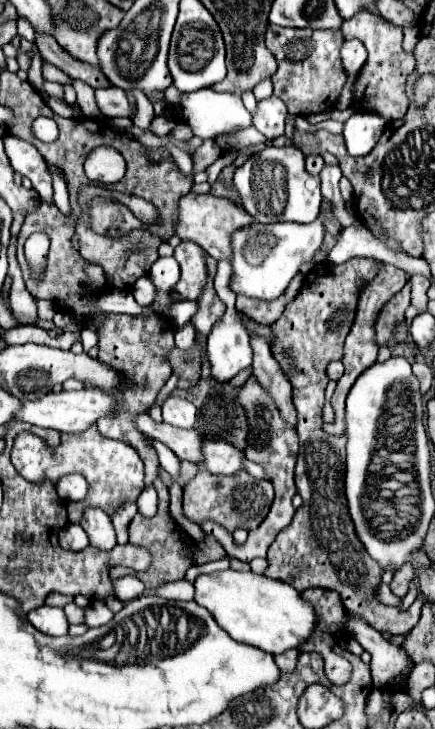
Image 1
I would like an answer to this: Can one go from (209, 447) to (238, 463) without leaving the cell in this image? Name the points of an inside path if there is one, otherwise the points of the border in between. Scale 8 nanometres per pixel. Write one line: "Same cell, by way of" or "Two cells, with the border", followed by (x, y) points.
Same cell, by way of (236, 454)

